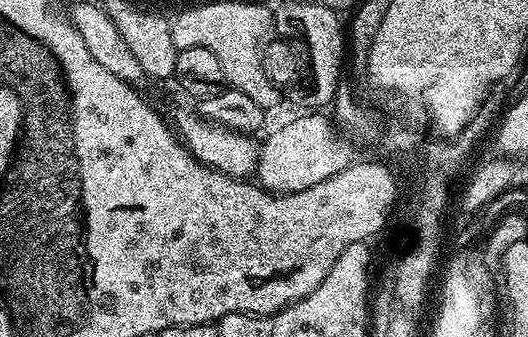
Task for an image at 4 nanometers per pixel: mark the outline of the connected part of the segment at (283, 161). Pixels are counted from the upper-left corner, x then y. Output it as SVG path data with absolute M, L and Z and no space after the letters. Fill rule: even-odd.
M323 114L299 115L303 116L281 125L267 141L262 141L257 180L272 194L296 192L309 186L317 186L317 182L325 182L325 178L345 170L353 162L351 140L346 135L338 136L335 133L336 125L327 116L328 121Z

